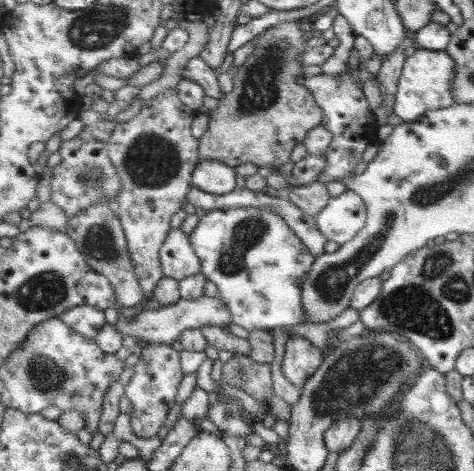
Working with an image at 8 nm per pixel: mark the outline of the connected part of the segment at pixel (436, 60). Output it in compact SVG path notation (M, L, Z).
M417 48L410 56L404 57L402 69L396 84L396 94L392 104L392 114L405 122L415 121L427 110L447 108L454 104L451 100L450 80L453 61L443 50Z

